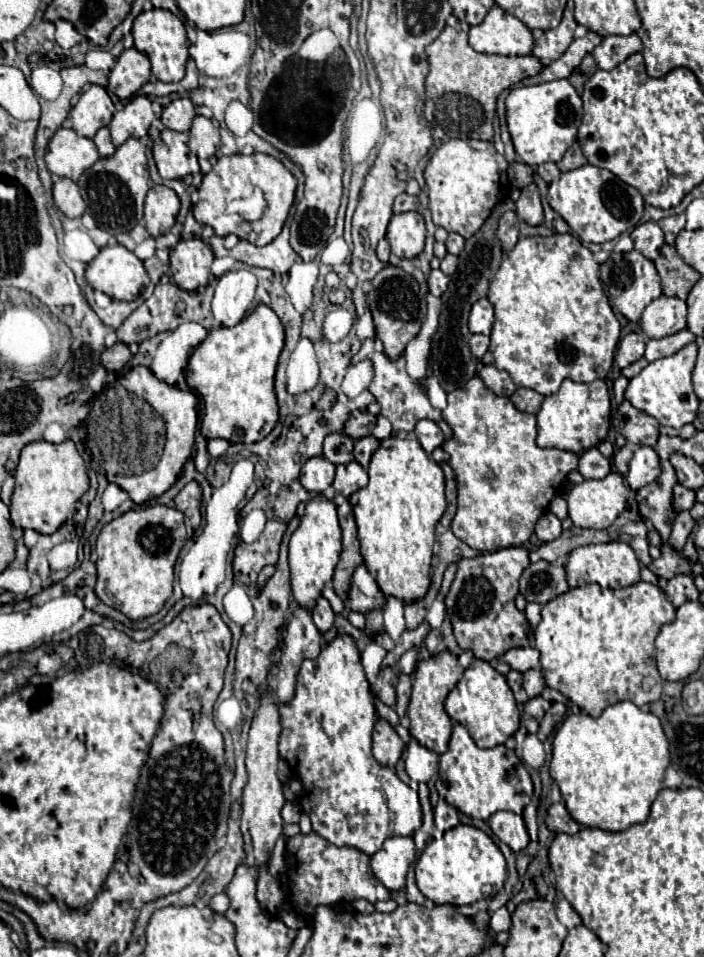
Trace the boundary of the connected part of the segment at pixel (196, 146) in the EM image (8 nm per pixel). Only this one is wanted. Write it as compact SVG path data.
M196 116L190 128L190 142L188 142L190 150L198 156L198 158L212 158L216 156L218 148L220 148L220 132L218 126L204 118L204 116Z

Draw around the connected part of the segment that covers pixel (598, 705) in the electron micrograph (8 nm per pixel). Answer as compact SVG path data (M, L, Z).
M648 582L616 590L586 584L556 596L542 608L542 620L534 628L532 642L540 652L540 670L546 686L562 692L594 718L610 704L622 700L630 700L636 706L660 700L664 680L656 668L654 640L660 626L670 624L674 616L676 608L668 602L666 594Z

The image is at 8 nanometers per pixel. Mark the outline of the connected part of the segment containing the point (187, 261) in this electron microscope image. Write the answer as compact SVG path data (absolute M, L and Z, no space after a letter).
M200 238L180 240L170 250L172 280L182 290L196 290L210 280L210 264L214 260L212 248Z

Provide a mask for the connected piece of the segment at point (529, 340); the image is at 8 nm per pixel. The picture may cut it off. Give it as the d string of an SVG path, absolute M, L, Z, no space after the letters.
M576 236L520 238L490 282L488 300L496 316L488 350L496 358L494 366L506 370L516 386L550 396L564 378L594 382L610 372L620 322L602 290L592 252Z

